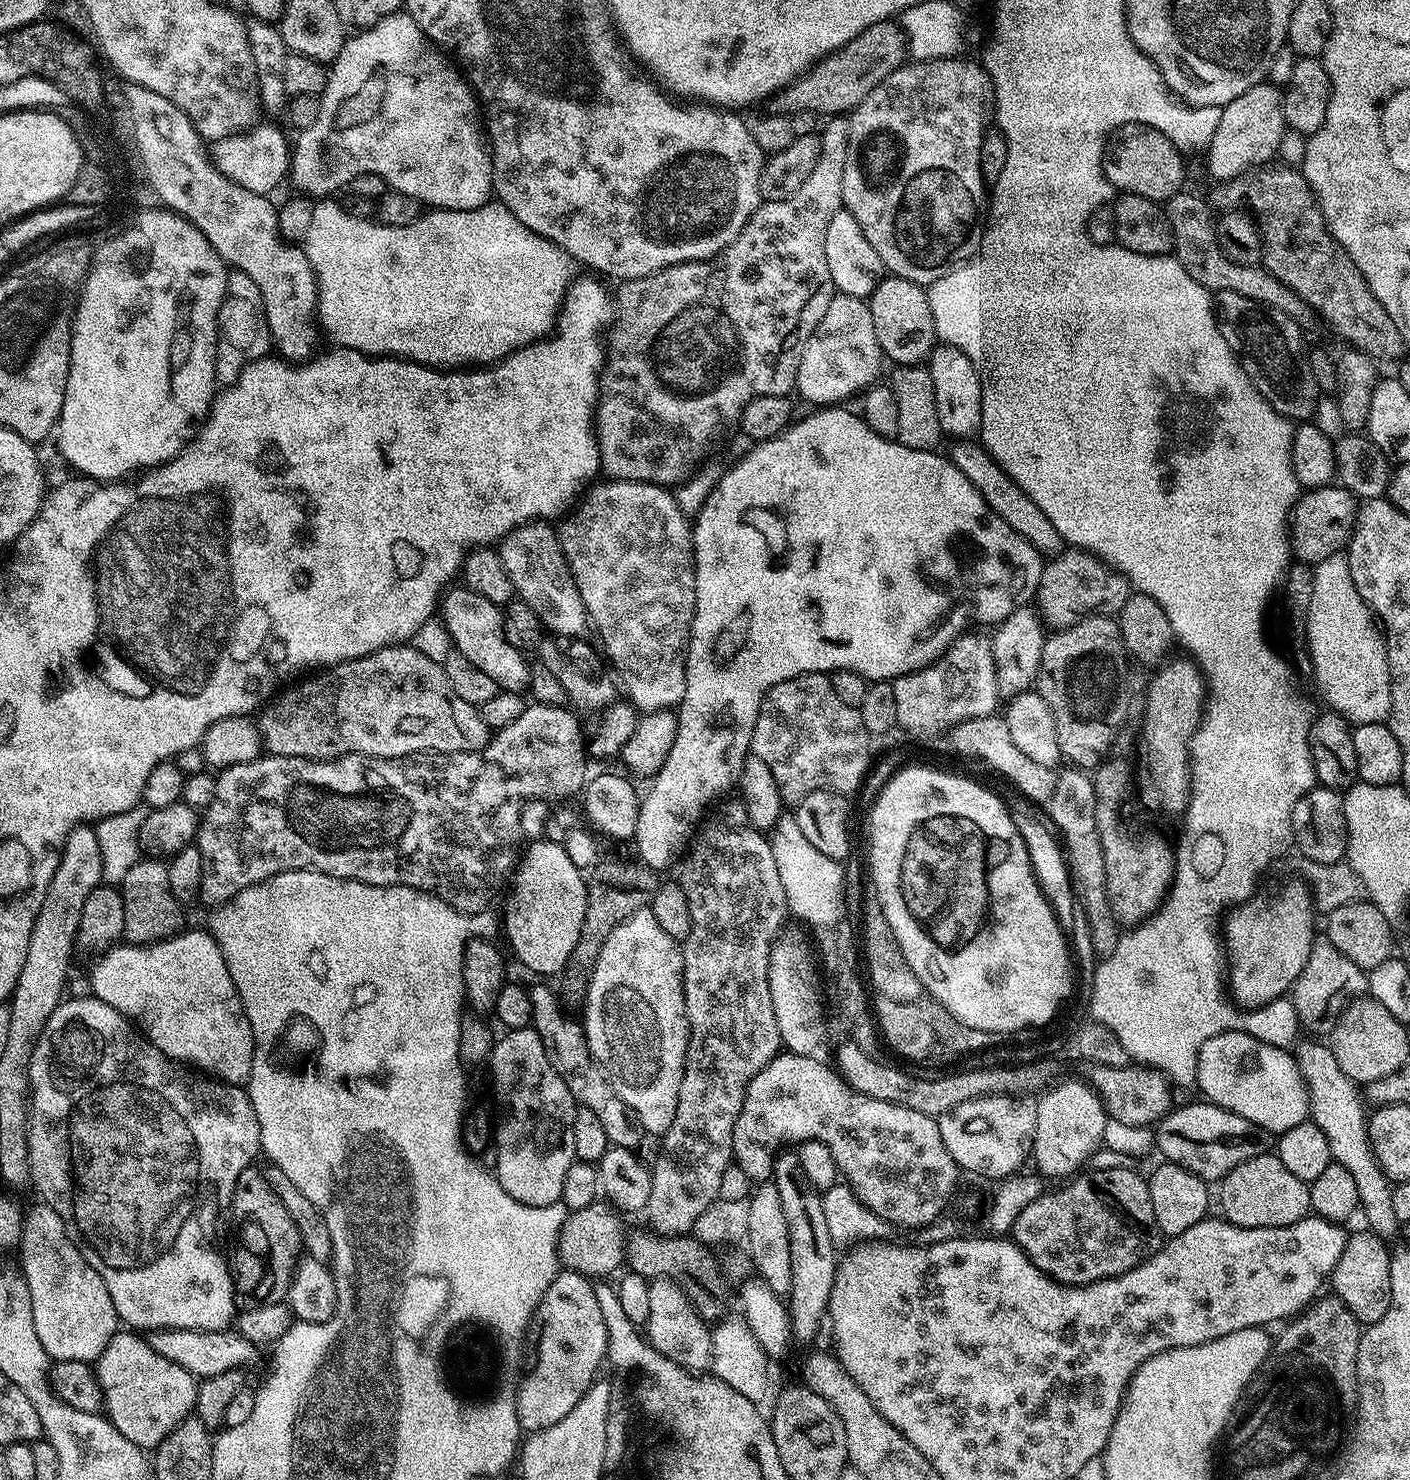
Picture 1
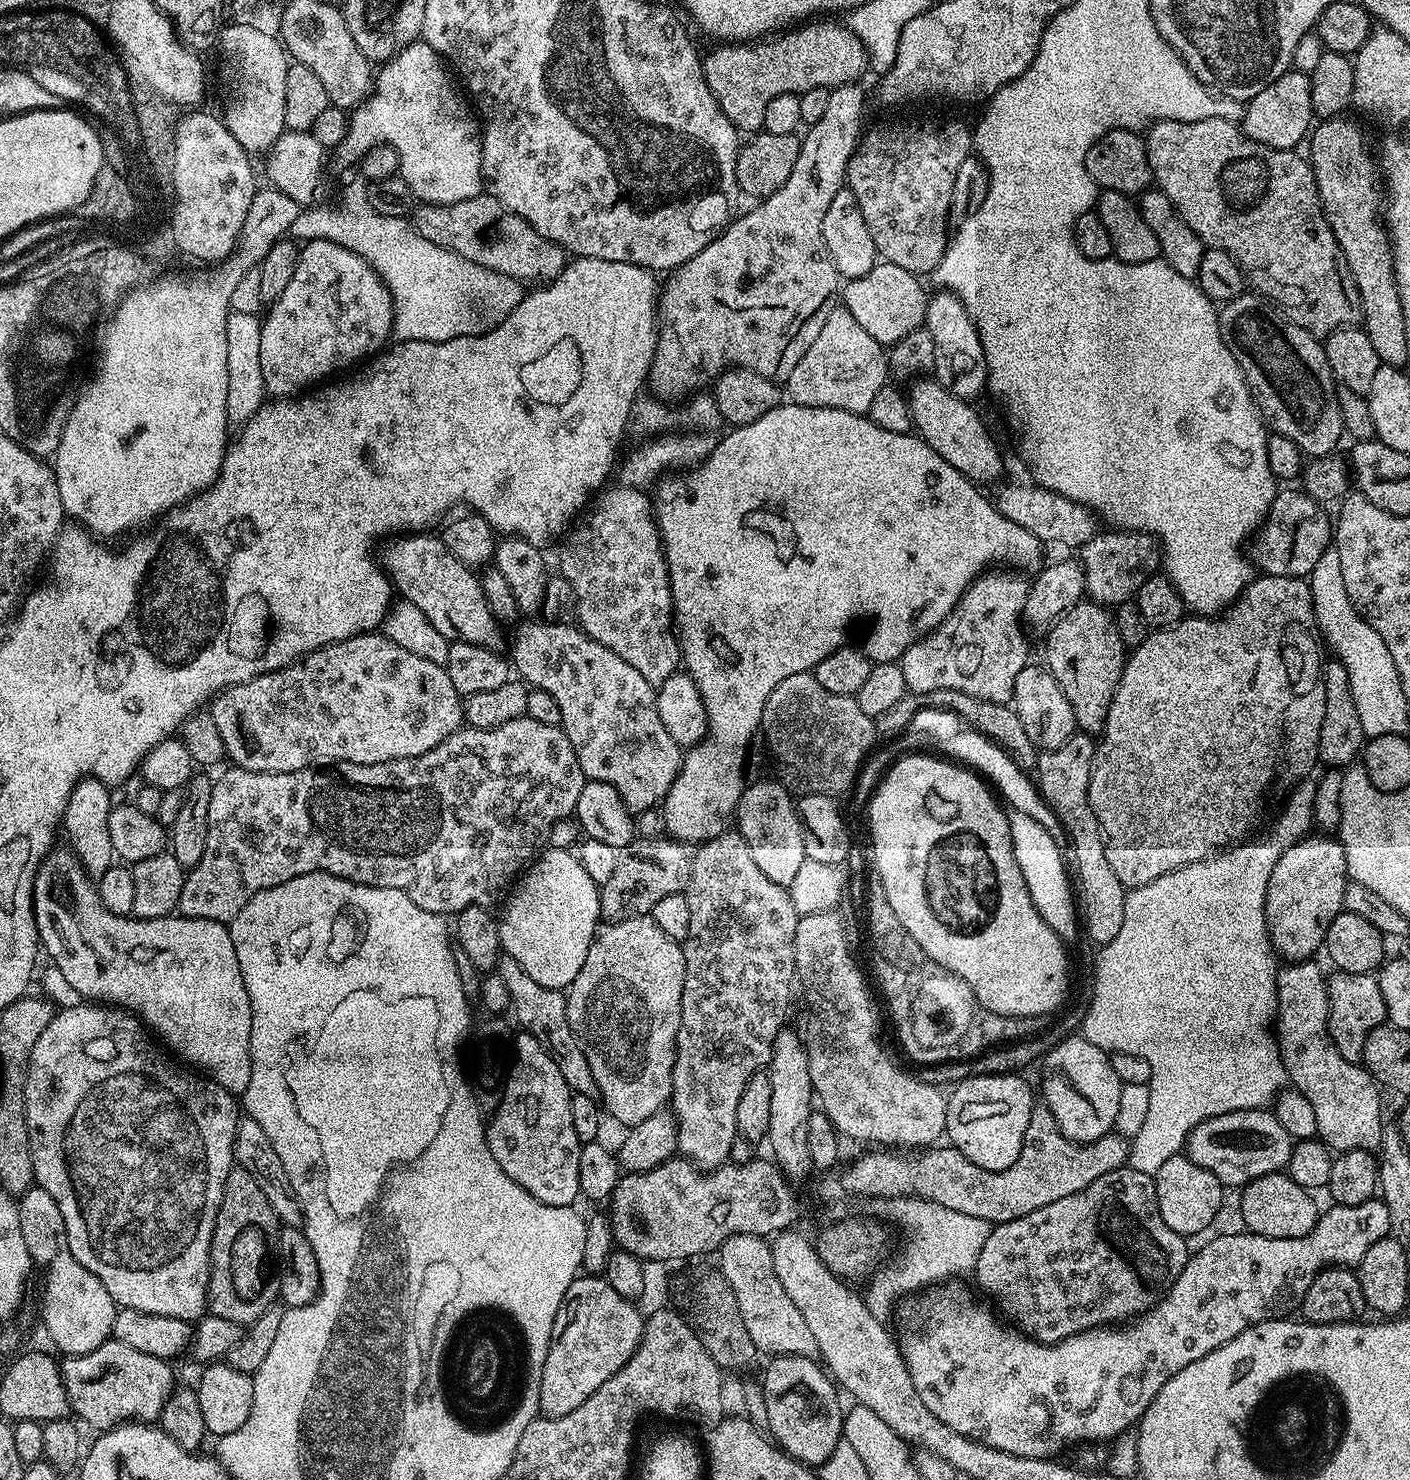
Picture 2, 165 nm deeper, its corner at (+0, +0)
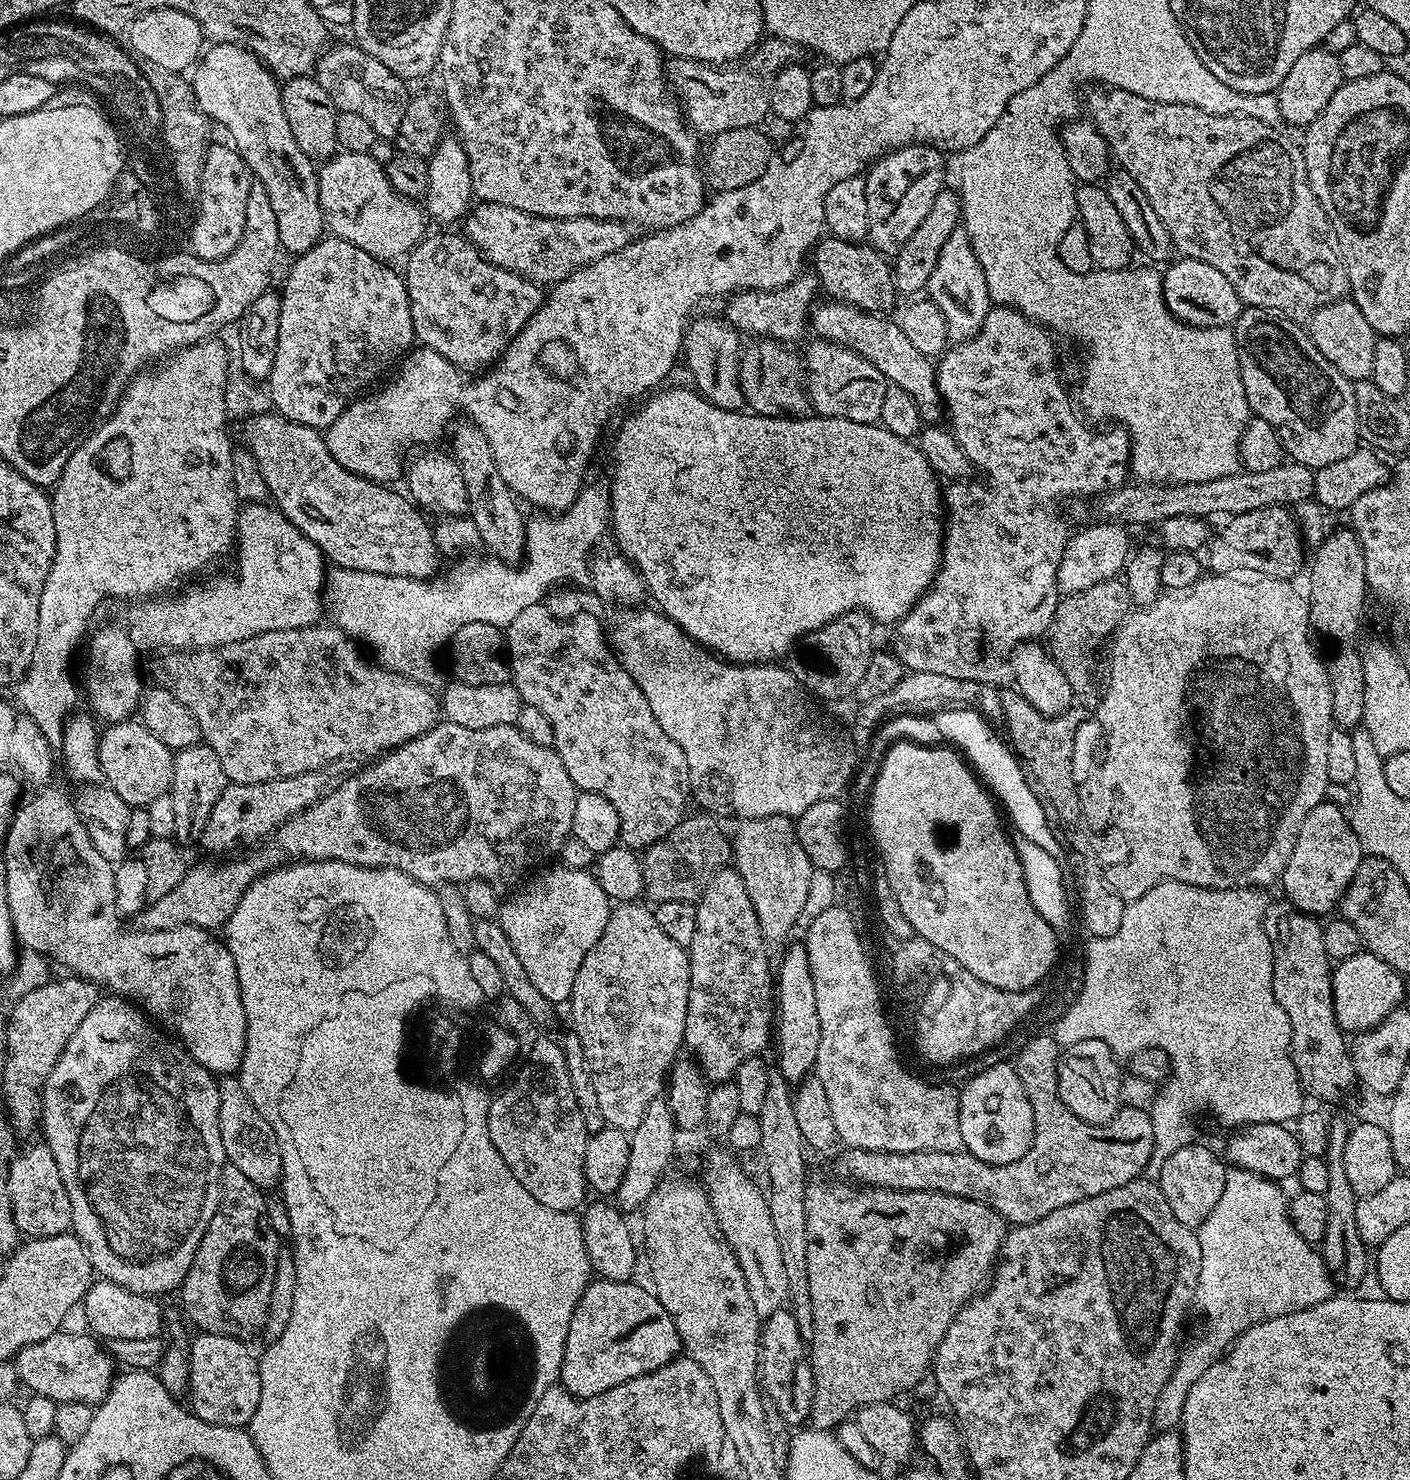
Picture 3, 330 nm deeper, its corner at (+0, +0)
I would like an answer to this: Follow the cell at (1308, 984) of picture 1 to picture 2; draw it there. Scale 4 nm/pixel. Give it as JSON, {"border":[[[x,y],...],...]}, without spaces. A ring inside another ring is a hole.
{"border":[[[1339,970],[1327,977],[1328,981],[1328,1033],[1342,1058],[1359,1061],[1364,1055],[1366,1038],[1388,1020],[1386,1002],[1382,998],[1379,979],[1363,972],[1350,974]]]}

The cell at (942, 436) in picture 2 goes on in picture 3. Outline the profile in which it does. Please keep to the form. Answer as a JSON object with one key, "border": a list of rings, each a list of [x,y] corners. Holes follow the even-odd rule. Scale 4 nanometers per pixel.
{"border":[[[823,302],[817,303],[810,313],[811,331],[816,331],[815,335],[822,340],[828,340],[832,344],[841,344],[844,348],[849,348],[858,353],[866,362],[870,362],[888,380],[889,385],[895,386],[899,391],[910,394],[918,406],[918,414],[921,421],[936,422],[942,416],[942,401],[940,391],[936,385],[936,364],[929,357],[922,355],[918,349],[910,343],[910,338],[902,334],[899,323],[895,319],[884,320],[883,315],[874,312],[863,312],[861,308],[856,308],[853,304],[843,302]]]}

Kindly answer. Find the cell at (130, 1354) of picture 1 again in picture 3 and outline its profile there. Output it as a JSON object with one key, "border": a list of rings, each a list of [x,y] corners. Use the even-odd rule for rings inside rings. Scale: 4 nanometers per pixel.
{"border":[[[61,1330],[26,1346],[14,1358],[19,1383],[37,1396],[48,1396],[57,1404],[82,1402],[98,1406],[112,1391],[114,1361],[107,1347],[97,1337],[80,1332]]]}

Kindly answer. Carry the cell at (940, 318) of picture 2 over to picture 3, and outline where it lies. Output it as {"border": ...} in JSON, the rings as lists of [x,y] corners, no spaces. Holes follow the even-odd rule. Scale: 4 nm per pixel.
{"border":[[[963,227],[956,228],[942,245],[942,254],[938,254],[934,274],[930,274],[926,296],[934,302],[934,306],[938,306],[938,310],[942,310],[942,318],[946,318],[948,339],[952,342],[974,338],[986,314],[994,307],[986,286],[982,262],[978,262],[978,254],[974,254],[970,238]]]}

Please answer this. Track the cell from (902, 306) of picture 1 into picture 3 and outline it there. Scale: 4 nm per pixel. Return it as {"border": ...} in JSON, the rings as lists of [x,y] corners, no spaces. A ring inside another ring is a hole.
{"border":[[[828,234],[816,241],[810,260],[816,263],[814,275],[819,287],[824,287],[833,301],[853,304],[863,312],[884,314],[898,299],[892,282],[892,265],[871,243],[849,242]]]}

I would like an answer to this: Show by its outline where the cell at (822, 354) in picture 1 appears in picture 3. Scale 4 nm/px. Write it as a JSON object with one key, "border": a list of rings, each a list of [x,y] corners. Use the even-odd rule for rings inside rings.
{"border":[[[819,338],[813,339],[813,341],[808,348],[808,356],[805,355],[803,361],[806,369],[808,398],[815,415],[850,418],[850,422],[862,422],[863,424],[877,423],[882,414],[882,398],[886,398],[886,394],[890,391],[890,385],[885,376],[854,350]]]}

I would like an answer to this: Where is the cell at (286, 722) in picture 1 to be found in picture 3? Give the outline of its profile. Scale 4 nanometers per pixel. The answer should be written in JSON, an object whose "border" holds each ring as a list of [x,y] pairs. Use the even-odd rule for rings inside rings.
{"border":[[[320,622],[310,628],[270,630],[219,646],[168,650],[153,662],[152,676],[198,718],[203,743],[218,754],[231,783],[270,782],[327,768],[347,756],[375,757],[418,738],[438,723],[442,709],[429,685],[391,672],[379,662],[368,664],[360,651],[361,645],[341,628],[327,628]]]}

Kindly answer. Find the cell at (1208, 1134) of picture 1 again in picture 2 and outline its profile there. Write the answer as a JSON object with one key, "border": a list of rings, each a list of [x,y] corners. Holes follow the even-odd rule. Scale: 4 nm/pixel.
{"border":[[[1251,1108],[1250,1110],[1238,1110],[1237,1112],[1227,1112],[1226,1114],[1218,1114],[1209,1120],[1203,1120],[1198,1126],[1194,1126],[1194,1130],[1188,1136],[1186,1141],[1186,1155],[1192,1159],[1198,1166],[1202,1166],[1202,1170],[1210,1170],[1210,1174],[1214,1174],[1214,1178],[1218,1178],[1220,1183],[1227,1186],[1229,1189],[1239,1189],[1245,1184],[1249,1184],[1254,1178],[1260,1178],[1270,1172],[1278,1172],[1287,1169],[1288,1159],[1292,1153],[1294,1140],[1289,1136],[1287,1130],[1282,1126],[1282,1122],[1278,1122],[1278,1118],[1271,1111],[1261,1110],[1259,1108]]]}

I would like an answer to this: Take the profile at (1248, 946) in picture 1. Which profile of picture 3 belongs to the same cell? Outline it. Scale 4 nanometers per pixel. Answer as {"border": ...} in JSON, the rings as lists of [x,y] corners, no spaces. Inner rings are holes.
{"border":[[[1331,802],[1314,806],[1314,810],[1306,814],[1306,822],[1302,822],[1298,830],[1294,854],[1290,854],[1290,862],[1286,862],[1284,873],[1278,881],[1279,887],[1284,887],[1283,899],[1300,912],[1307,912],[1309,916],[1317,918],[1323,917],[1323,912],[1328,912],[1331,908],[1333,911],[1339,905],[1365,855],[1345,809],[1343,812]]]}

